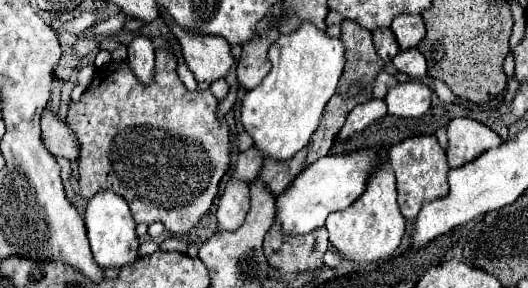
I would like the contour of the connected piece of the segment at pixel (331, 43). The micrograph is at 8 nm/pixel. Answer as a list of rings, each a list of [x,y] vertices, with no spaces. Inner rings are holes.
[[[302,23],[294,33],[282,35],[268,51],[270,73],[242,99],[242,125],[252,135],[264,157],[290,159],[310,143],[322,113],[344,71],[344,45],[312,23]]]

